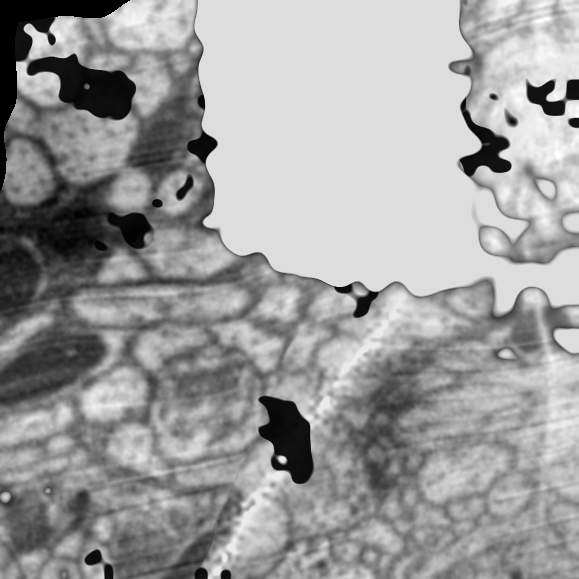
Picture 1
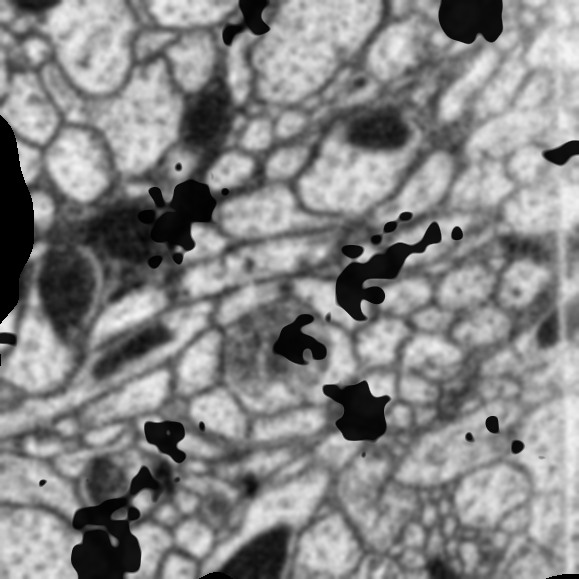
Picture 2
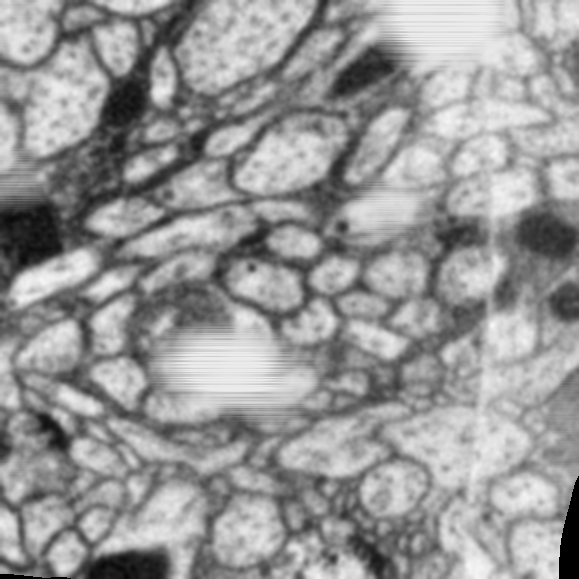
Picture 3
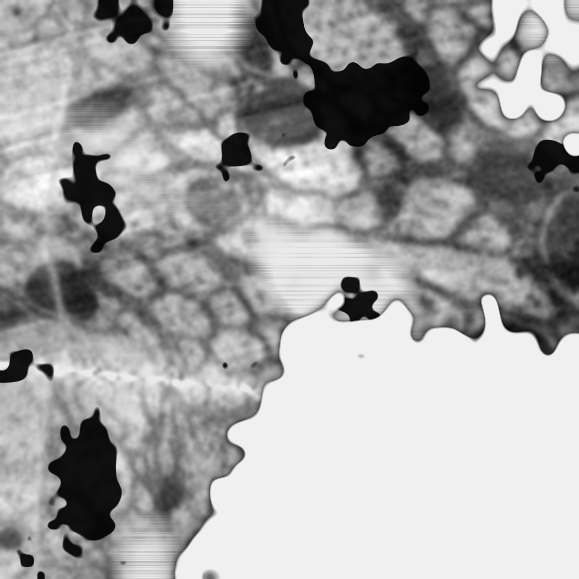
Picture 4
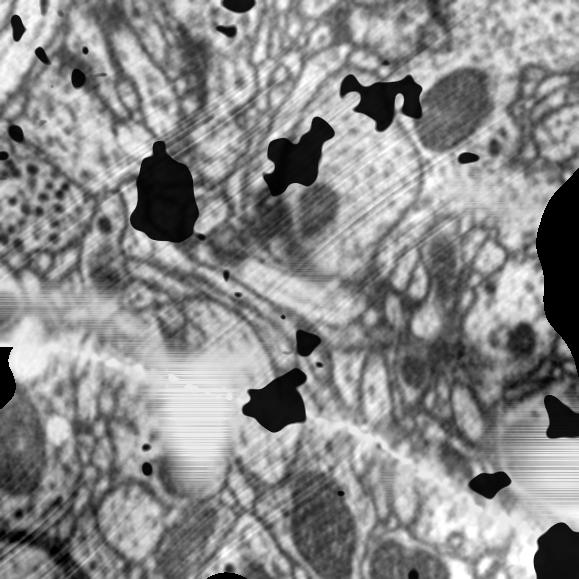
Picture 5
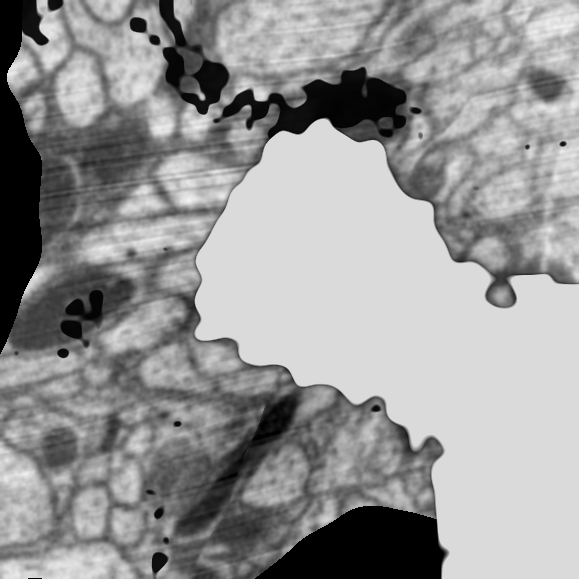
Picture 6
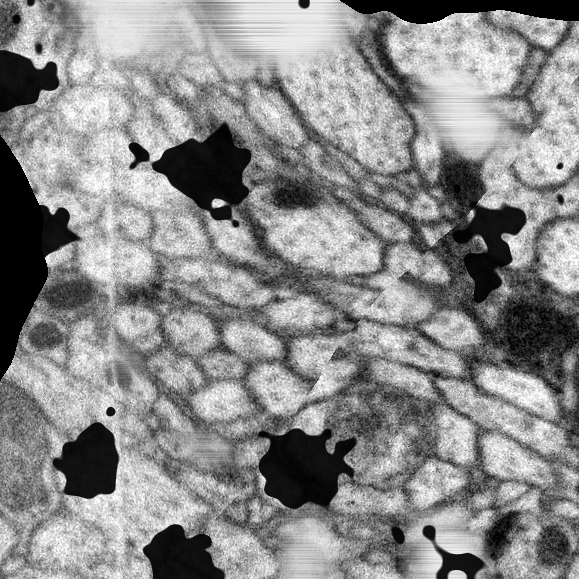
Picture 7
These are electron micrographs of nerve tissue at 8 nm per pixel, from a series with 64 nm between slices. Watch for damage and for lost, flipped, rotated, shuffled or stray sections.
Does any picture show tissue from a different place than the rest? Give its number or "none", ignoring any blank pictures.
5

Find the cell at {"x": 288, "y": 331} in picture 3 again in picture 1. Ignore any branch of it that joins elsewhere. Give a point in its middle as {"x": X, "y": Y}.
{"x": 298, "y": 346}

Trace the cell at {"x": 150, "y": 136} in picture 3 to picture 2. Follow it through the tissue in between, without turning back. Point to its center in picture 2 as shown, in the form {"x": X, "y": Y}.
{"x": 259, "y": 137}

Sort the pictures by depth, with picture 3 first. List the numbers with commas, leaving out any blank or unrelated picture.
3, 7, 2, 1, 6, 4

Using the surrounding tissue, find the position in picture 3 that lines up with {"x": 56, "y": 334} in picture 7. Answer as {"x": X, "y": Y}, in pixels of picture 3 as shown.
{"x": 556, "y": 297}

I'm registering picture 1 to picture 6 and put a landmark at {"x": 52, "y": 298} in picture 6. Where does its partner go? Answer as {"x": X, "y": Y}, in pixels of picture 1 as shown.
{"x": 25, "y": 355}

